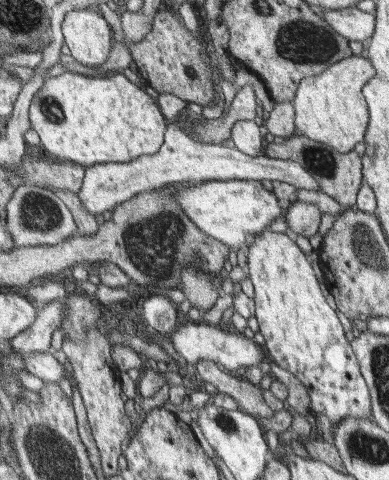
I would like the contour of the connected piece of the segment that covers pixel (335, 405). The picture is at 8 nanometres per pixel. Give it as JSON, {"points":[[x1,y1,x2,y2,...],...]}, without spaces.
{"points":[[268,228,255,235,255,240,253,243,246,248,247,256,247,268,249,268,247,276,252,280,254,286,254,303,256,306,255,318,259,322,259,332,264,336,266,350,271,362,277,363,281,368,292,372,306,387,311,397,311,414,316,416,317,414,326,414,329,418,331,425,340,424,340,420,353,417,354,419,369,419,372,420,372,397,371,391,368,389,368,383,361,376,362,372,359,372,357,368,357,360,355,360,355,354,345,338,345,332,343,332,343,326,335,314,335,310,325,302,323,294,321,294,321,288,319,288,319,282,317,282,317,276,315,276,315,270,311,268,311,264,307,262,303,250,295,244,295,240,291,240,291,234,288,233,278,233,270,231]]}

